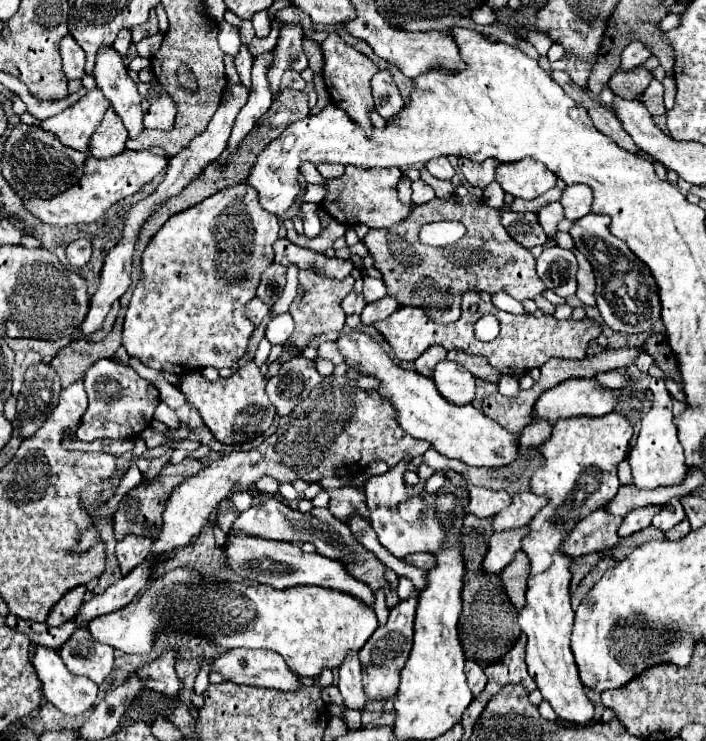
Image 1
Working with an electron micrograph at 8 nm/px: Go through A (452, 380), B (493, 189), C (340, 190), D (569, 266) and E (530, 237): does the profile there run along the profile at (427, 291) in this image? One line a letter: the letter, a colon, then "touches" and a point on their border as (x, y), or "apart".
A: apart
B: touches (488, 204)
C: touches (397, 223)
D: touches (538, 275)
E: touches (510, 235)

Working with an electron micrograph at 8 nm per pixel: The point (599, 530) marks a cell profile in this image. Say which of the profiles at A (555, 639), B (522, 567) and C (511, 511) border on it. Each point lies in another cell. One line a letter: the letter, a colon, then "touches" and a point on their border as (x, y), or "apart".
A: touches (572, 530)
B: apart
C: apart

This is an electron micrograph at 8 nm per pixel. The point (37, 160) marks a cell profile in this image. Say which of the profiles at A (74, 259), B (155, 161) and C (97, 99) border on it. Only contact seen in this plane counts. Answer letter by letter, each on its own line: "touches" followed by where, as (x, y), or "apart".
A: apart
B: touches (63, 189)
C: touches (62, 143)

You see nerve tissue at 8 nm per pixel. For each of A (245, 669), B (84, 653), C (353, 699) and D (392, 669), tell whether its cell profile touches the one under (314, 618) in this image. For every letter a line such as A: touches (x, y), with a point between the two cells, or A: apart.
A: touches (269, 650)
B: touches (98, 640)
C: touches (344, 656)
D: touches (369, 637)

